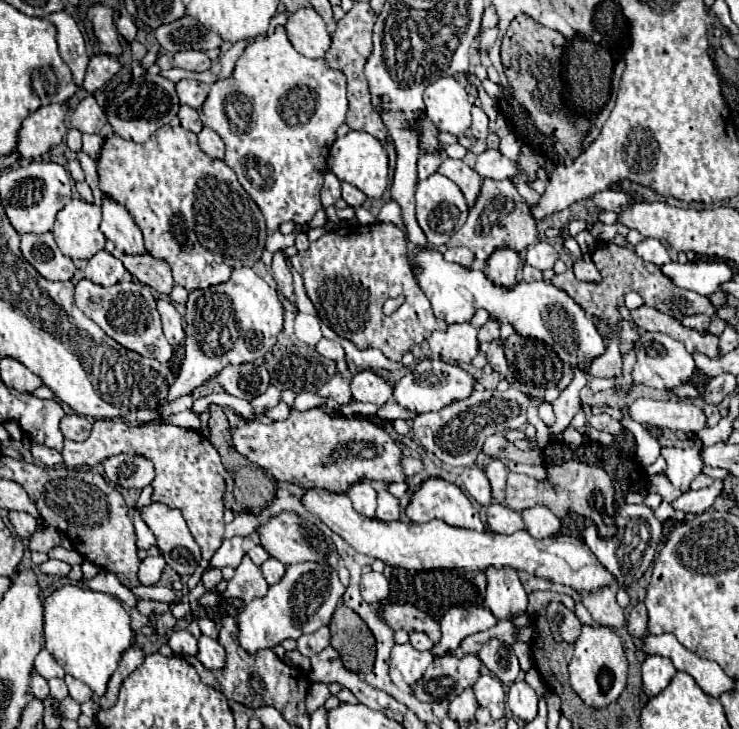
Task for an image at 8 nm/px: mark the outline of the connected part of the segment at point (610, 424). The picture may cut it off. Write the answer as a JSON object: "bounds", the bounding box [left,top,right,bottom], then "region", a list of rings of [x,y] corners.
{"bounds":[581,402,625,433],"region":[[[581,402],[581,408],[585,412],[586,420],[599,431],[607,431],[607,433],[621,433],[625,431],[623,425],[619,421],[615,421],[611,415],[607,413],[601,413],[601,415],[593,415],[591,413],[591,407]]]}

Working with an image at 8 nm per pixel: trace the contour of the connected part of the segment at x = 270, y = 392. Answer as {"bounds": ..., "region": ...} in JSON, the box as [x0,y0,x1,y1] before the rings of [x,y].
{"bounds":[251,385,281,411],"region":[[[269,385],[269,389],[263,395],[259,395],[257,399],[253,399],[251,405],[255,407],[255,411],[267,411],[275,407],[279,401],[281,401],[281,391],[275,385]]]}

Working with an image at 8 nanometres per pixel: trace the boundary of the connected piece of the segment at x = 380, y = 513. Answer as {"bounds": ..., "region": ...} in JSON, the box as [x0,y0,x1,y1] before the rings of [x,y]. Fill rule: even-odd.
{"bounds":[375,489,401,521],"region":[[[381,489],[377,493],[377,513],[375,513],[375,517],[381,519],[381,521],[397,521],[401,517],[397,499],[385,489]]]}

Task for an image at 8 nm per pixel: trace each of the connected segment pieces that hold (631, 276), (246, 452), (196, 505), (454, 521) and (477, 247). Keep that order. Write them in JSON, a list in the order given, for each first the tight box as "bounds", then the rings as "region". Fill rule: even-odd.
[{"bounds":[551,241,715,331],"region":[[[605,241],[595,249],[593,263],[601,273],[599,283],[578,281],[571,269],[555,275],[551,279],[551,283],[555,287],[561,287],[563,291],[567,291],[585,311],[589,311],[589,315],[595,315],[597,319],[605,321],[613,331],[621,329],[623,317],[619,313],[619,307],[623,307],[623,297],[625,297],[627,291],[637,291],[643,297],[645,305],[649,305],[649,307],[653,307],[653,309],[657,309],[661,313],[667,313],[667,315],[671,315],[675,319],[681,319],[681,317],[687,317],[687,315],[697,315],[697,313],[713,315],[713,311],[715,311],[715,307],[709,303],[707,297],[697,295],[695,291],[687,291],[687,289],[677,287],[667,275],[663,275],[661,267],[643,261],[635,253],[635,249],[629,247],[629,245],[621,247],[621,245],[613,243],[613,241]]]},{"bounds":[233,409,403,491],"region":[[[291,409],[289,419],[271,425],[245,421],[233,429],[233,447],[251,463],[263,467],[277,481],[295,483],[303,489],[347,491],[359,479],[403,481],[401,451],[385,429],[365,417],[329,415],[323,409]]]},{"bounds":[63,421,225,591],"region":[[[95,421],[91,437],[83,443],[75,443],[65,439],[63,445],[63,461],[69,467],[81,465],[99,465],[105,459],[119,453],[139,453],[153,461],[155,479],[153,479],[153,495],[151,501],[165,503],[183,513],[189,531],[193,533],[195,543],[201,547],[201,561],[193,575],[187,579],[187,589],[193,591],[201,581],[203,571],[207,569],[211,557],[223,543],[225,521],[223,521],[223,491],[225,491],[225,467],[217,449],[209,443],[209,439],[191,429],[181,429],[173,425],[127,425],[123,421]]]},{"bounds":[405,477,487,531],"region":[[[429,477],[425,479],[417,491],[413,493],[405,515],[413,521],[413,523],[427,523],[431,519],[441,519],[451,527],[463,527],[463,529],[473,529],[473,531],[487,531],[485,523],[479,517],[479,511],[471,505],[471,501],[467,499],[467,495],[453,483],[441,479],[441,477]]]},{"bounds":[447,179,537,261],"region":[[[483,179],[481,195],[477,203],[469,209],[467,223],[449,239],[447,247],[457,247],[457,245],[469,247],[479,261],[487,261],[487,257],[497,247],[513,247],[515,251],[521,251],[535,241],[537,241],[537,223],[533,223],[533,217],[529,215],[529,205],[517,193],[515,185],[509,179],[505,181]]]}]

